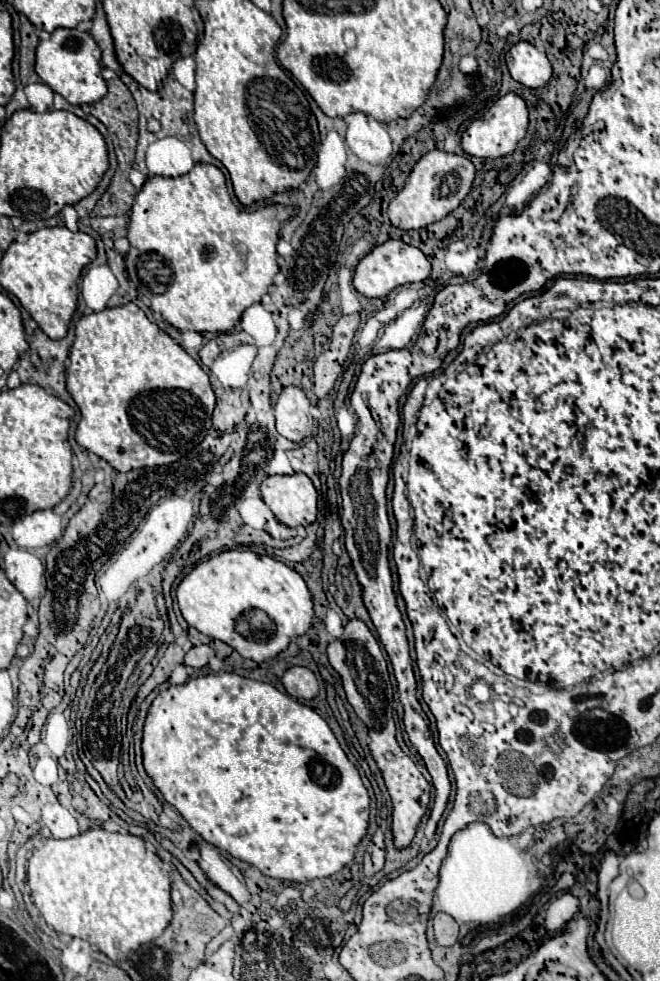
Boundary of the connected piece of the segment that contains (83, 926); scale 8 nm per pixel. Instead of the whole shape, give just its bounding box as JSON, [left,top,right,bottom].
[27,827,171,963]

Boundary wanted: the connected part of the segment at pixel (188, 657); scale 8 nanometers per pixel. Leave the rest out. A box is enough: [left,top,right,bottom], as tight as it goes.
[185,645,215,667]

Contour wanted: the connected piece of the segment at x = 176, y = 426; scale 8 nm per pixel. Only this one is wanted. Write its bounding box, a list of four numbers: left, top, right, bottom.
[67,303,215,473]

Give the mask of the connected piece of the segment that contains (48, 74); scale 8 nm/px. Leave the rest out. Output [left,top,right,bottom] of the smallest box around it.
[35,29,107,105]

